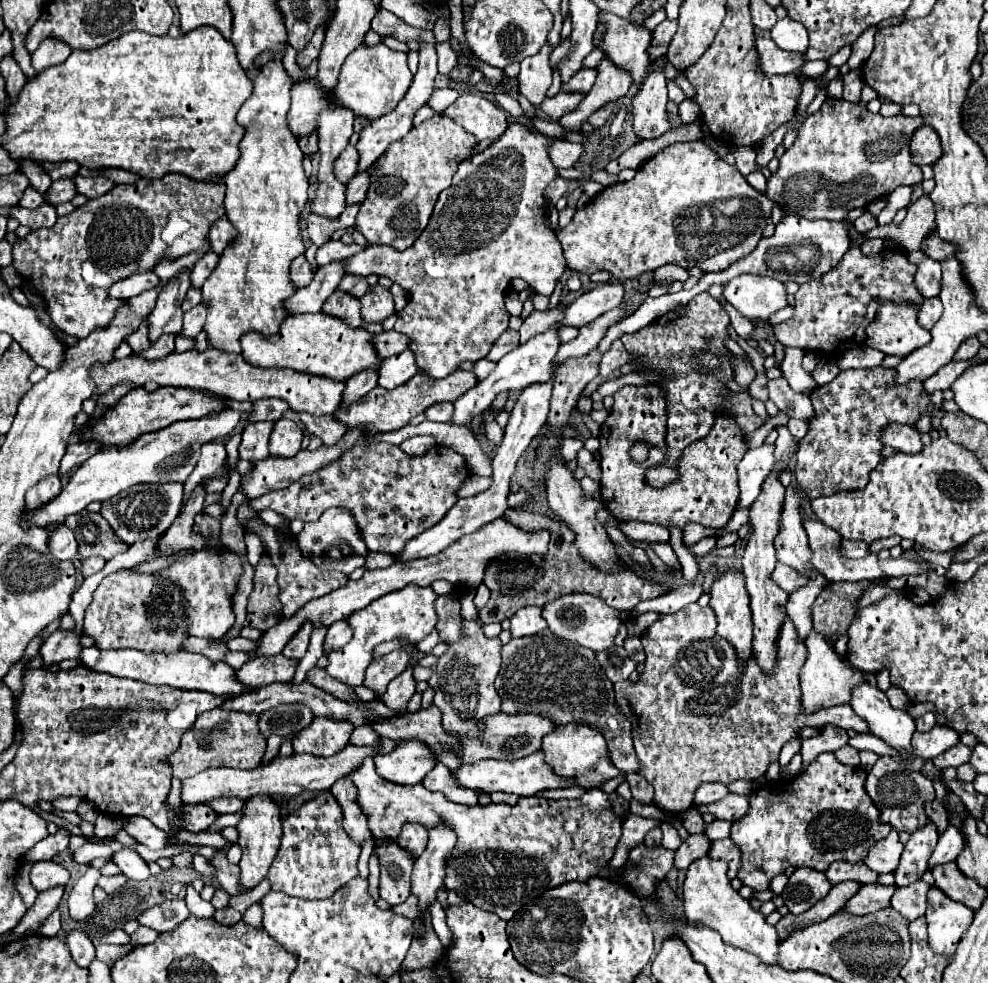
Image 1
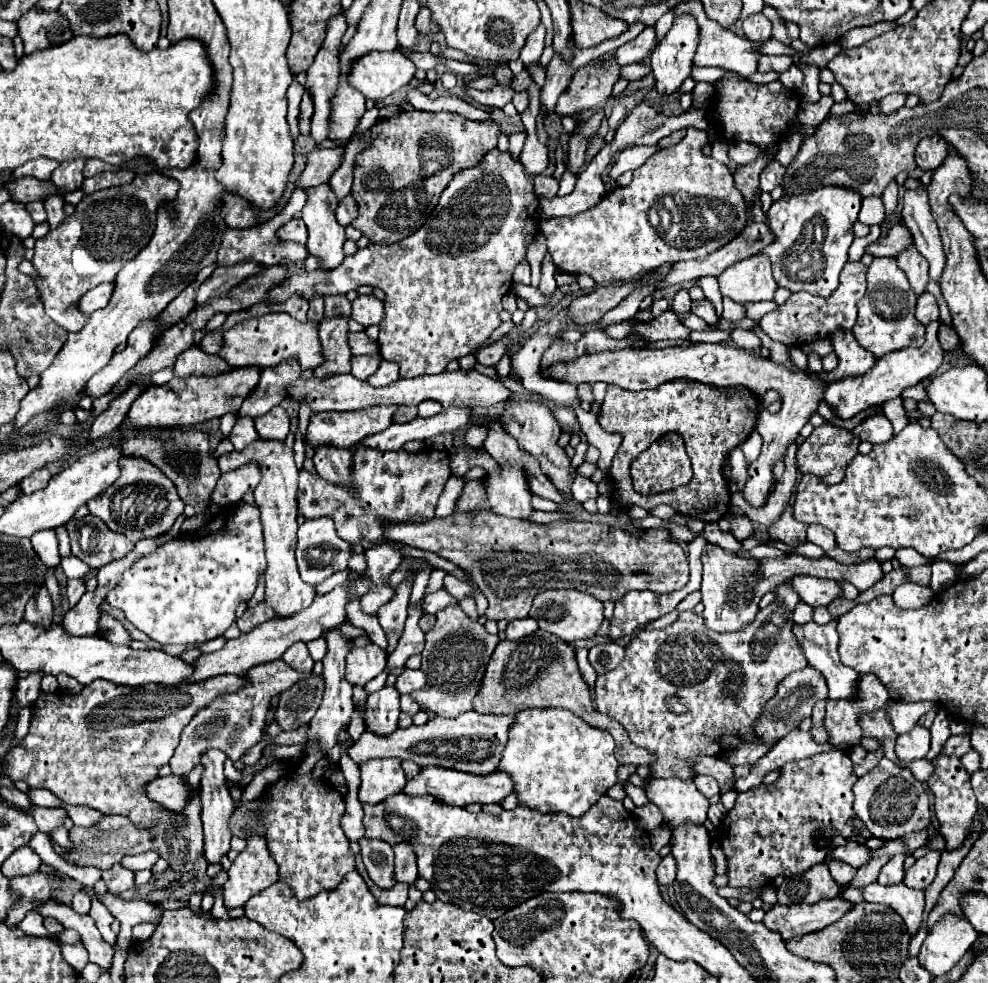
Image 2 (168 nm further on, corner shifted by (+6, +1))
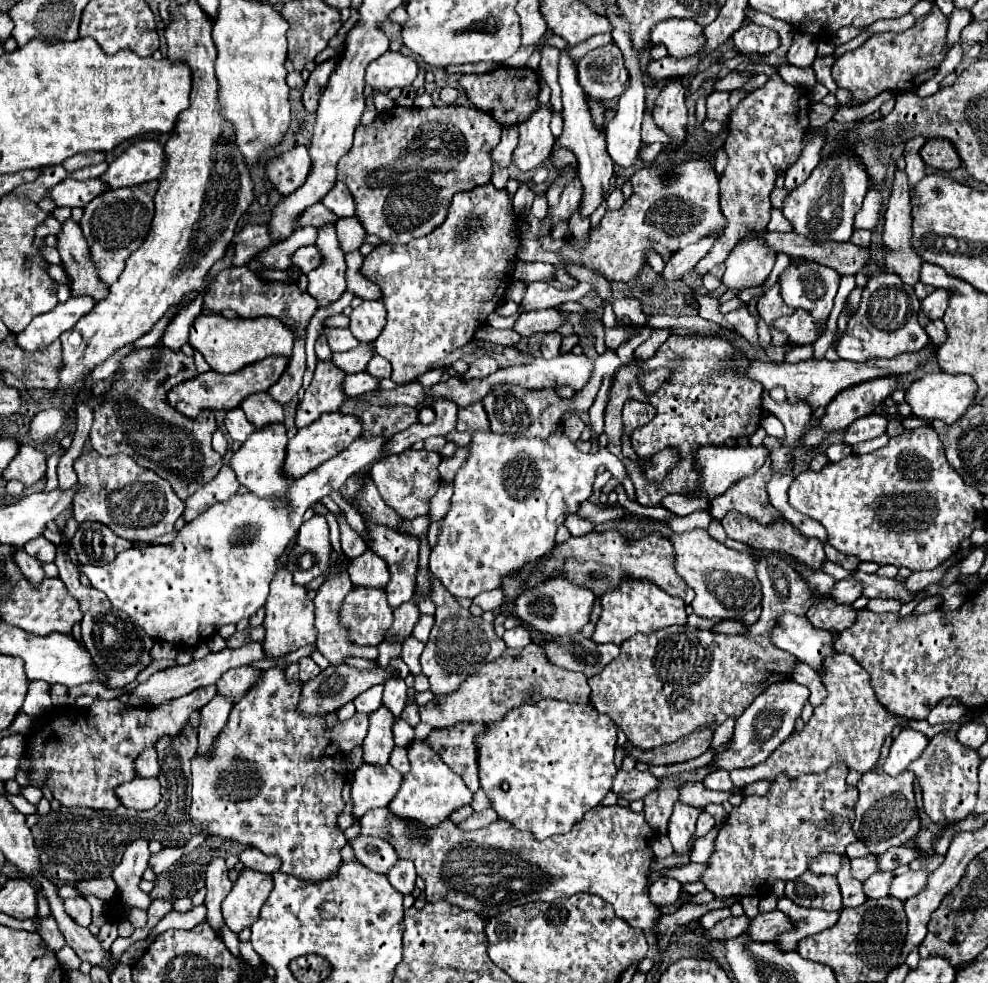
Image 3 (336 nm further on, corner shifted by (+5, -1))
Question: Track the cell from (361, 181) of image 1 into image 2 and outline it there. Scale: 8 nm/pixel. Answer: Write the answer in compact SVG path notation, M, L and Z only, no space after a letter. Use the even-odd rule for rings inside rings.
M348 195L348 197L340 199L338 209L336 209L336 219L338 219L338 223L340 223L342 227L346 227L346 225L352 223L352 219L356 219L356 215L358 215L358 207L356 207L354 197Z

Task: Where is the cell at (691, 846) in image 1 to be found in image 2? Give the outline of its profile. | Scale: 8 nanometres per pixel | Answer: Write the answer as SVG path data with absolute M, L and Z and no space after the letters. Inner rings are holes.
M666 855L662 859L662 863L658 865L658 869L656 869L656 875L658 875L658 883L660 885L674 883L674 877L676 877L676 859L672 855Z

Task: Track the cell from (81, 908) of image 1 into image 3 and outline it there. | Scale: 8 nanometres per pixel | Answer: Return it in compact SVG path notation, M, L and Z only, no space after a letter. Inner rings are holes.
M83 897L65 899L63 901L63 907L69 913L69 917L75 919L75 923L79 923L83 927L89 927L91 925L91 905Z

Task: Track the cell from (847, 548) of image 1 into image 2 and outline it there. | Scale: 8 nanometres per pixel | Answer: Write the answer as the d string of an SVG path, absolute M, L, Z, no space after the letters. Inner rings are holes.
M810 525L808 527L808 541L814 543L814 545L818 545L818 547L822 547L824 551L830 551L830 549L838 547L836 539L830 533L830 529L824 529L820 525Z

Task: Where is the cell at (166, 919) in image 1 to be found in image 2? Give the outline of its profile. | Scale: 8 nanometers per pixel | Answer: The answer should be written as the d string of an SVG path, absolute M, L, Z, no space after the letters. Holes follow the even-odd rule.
M104 893L98 895L98 899L108 907L108 911L122 923L120 933L116 937L114 943L114 951L126 951L128 943L130 943L130 931L134 925L138 923L158 923L162 919L164 909L160 909L156 903L148 903L148 901L124 901L112 893Z

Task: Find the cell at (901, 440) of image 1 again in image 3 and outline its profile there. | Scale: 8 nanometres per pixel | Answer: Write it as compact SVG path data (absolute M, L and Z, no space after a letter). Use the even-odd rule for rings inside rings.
M871 413L871 415L865 415L861 419L855 419L847 427L843 441L849 443L849 445L855 445L855 443L869 441L869 439L875 439L875 437L883 435L885 429L887 429L887 419L883 415Z

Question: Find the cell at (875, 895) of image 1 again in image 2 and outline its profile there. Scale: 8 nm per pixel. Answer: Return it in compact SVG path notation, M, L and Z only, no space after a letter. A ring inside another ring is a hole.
M834 897L828 901L818 901L814 905L774 905L766 915L764 921L770 931L776 931L782 935L784 941L806 935L818 929L824 929L826 925L838 921L848 909L852 909L854 903L844 901L842 897Z

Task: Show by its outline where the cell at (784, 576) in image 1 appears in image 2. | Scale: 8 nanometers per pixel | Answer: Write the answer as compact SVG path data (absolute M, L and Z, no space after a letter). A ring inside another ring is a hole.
M790 577L788 583L792 587L796 587L796 593L800 595L800 599L808 605L812 603L830 603L832 599L836 599L842 591L838 587L836 581L832 579L818 579L818 577Z

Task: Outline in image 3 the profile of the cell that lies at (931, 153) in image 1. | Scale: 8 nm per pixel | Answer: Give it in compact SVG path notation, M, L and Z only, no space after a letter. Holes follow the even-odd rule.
M929 139L919 153L921 153L923 161L933 169L953 171L961 165L961 157L959 157L957 149L947 139Z

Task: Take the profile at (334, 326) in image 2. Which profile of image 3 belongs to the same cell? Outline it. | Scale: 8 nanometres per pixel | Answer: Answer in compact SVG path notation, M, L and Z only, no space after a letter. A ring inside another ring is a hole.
M331 361L329 363L317 363L317 369L313 373L313 381L307 387L303 401L297 405L295 425L297 429L311 425L317 421L323 413L335 413L345 399L341 391L341 381L345 373L337 369Z

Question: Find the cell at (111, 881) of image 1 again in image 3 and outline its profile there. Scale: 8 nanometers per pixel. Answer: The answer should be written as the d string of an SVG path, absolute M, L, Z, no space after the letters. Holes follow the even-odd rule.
M137 839L137 843L131 843L123 855L123 861L115 867L113 879L119 887L121 901L129 907L141 907L147 909L151 903L151 897L139 889L141 873L147 869L149 861L149 841Z

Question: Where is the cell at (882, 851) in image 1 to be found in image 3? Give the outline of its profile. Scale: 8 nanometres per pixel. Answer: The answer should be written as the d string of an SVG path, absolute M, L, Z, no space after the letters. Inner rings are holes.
M821 853L821 855L817 855L817 859L813 859L813 863L809 863L809 873L835 875L841 867L841 859L843 859L843 855L837 855L837 853Z

